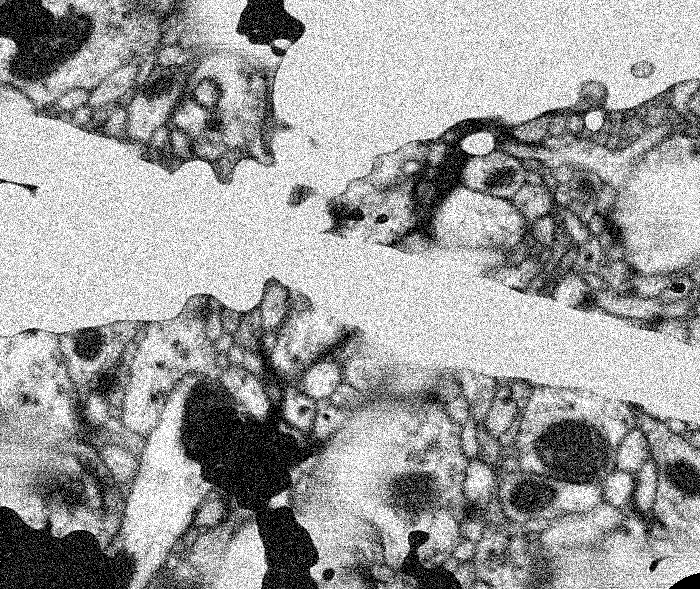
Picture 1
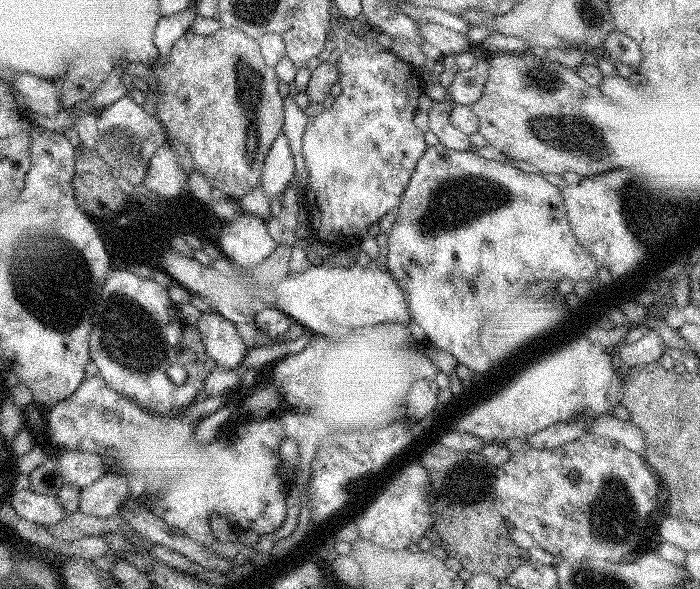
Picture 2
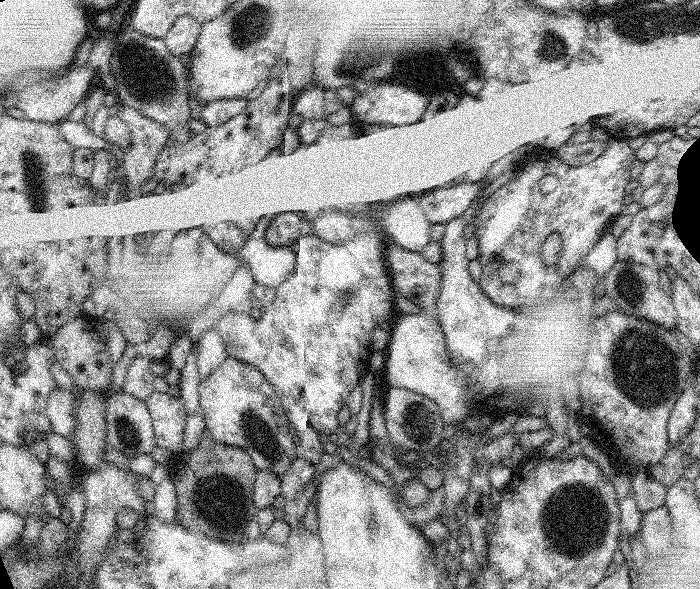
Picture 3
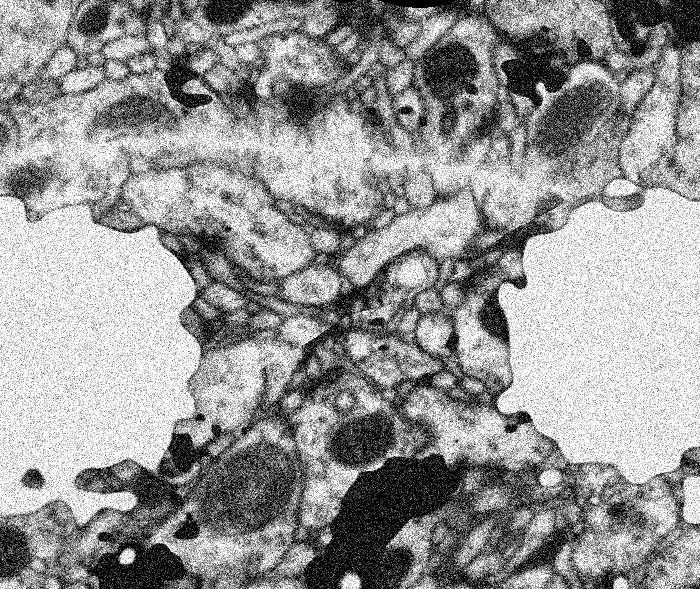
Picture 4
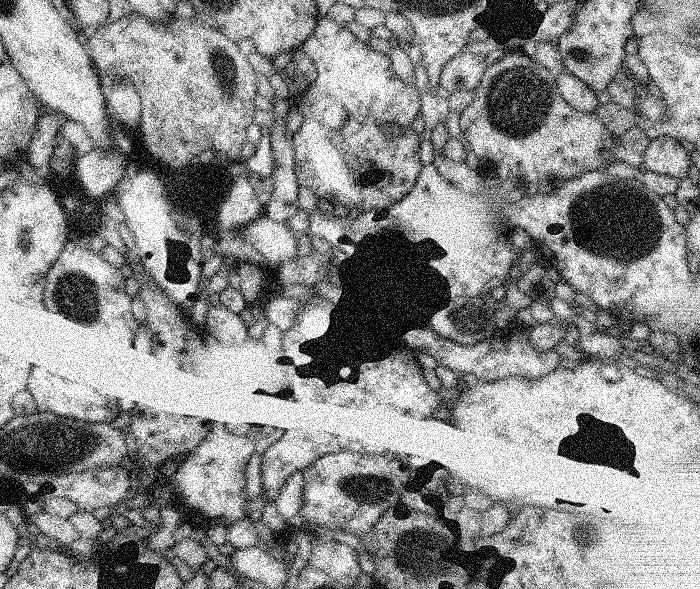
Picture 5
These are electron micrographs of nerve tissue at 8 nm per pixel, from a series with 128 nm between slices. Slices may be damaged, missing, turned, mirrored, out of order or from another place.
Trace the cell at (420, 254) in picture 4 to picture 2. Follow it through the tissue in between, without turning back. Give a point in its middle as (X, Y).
(272, 321)

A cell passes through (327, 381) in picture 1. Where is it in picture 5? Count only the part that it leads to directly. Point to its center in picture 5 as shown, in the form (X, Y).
(274, 240)

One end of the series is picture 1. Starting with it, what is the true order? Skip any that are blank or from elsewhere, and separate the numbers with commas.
1, 3, 5, 2, 4

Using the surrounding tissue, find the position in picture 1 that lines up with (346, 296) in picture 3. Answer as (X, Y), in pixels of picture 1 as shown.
(371, 203)

